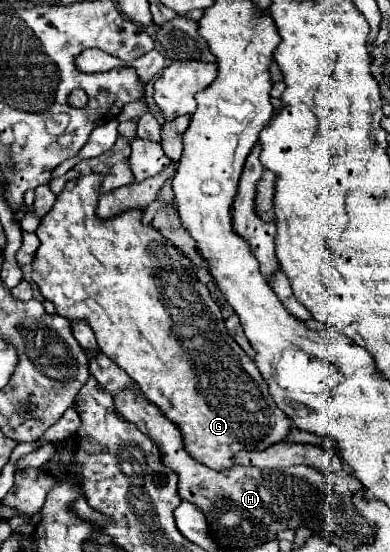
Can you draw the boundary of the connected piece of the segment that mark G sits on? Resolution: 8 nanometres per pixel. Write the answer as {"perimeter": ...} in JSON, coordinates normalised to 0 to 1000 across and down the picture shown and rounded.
{"perimeter":[[[246,312],[205,319],[195,326],[179,326],[179,333],[169,333],[169,341],[144,355],[144,370],[133,373],[133,380],[103,399],[103,409],[92,417],[92,428],[103,435],[103,446],[87,460],[82,471],[82,507],[92,511],[103,533],[128,543],[144,554],[144,569],[174,576],[174,580],[221,580],[251,616],[251,627],[262,630],[262,638],[297,656],[364,707],[364,714],[410,739],[410,746],[441,761],[446,768],[462,772],[467,786],[472,786],[472,801],[477,801],[477,815],[487,819],[487,826],[497,826],[508,837],[538,844],[538,848],[590,848],[595,841],[595,826],[615,815],[672,815],[687,812],[692,804],[723,801],[733,783],[744,779],[744,761],[733,757],[733,750],[703,732],[697,717],[687,714],[687,699],[682,688],[672,685],[672,678],[662,674],[651,652],[641,645],[631,645],[631,638],[595,616],[595,609],[579,601],[574,594],[574,576],[569,565],[559,558],[559,551],[544,543],[533,518],[518,514],[503,500],[503,486],[497,478],[487,478],[487,467],[467,457],[456,457],[456,449],[446,442],[436,442],[436,435],[426,435],[415,428],[415,420],[405,420],[395,413],[395,406],[369,406],[369,380],[364,377],[338,377],[323,380],[292,395],[272,395],[256,399],[246,391],[246,370],[256,359],[256,337],[262,337],[262,319],[251,319]]]}

